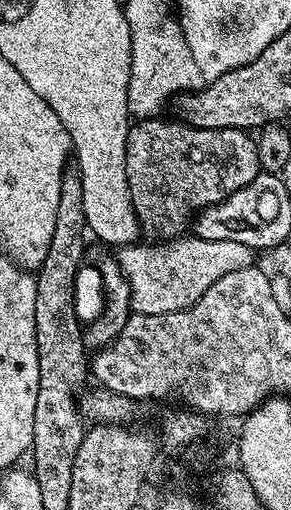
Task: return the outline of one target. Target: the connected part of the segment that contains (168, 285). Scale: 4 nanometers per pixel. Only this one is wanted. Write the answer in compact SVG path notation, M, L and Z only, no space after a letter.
M193 234L155 244L123 244L117 251L120 270L124 278L128 278L130 307L137 314L172 314L190 308L216 278L224 278L224 274L230 274L232 270L251 267L256 256L255 249L240 242L205 240Z

